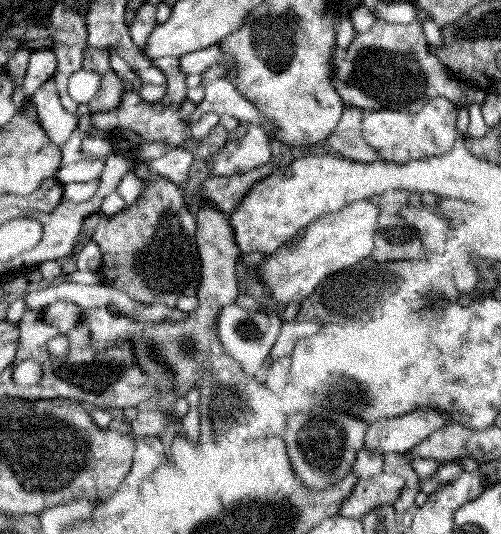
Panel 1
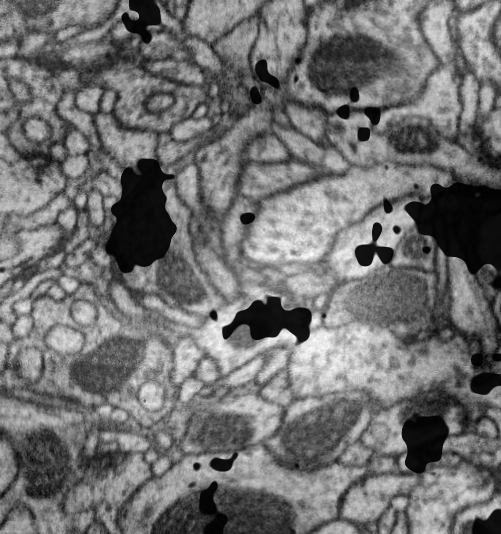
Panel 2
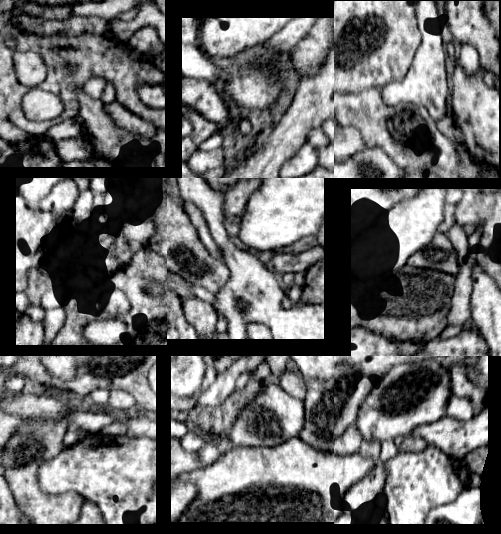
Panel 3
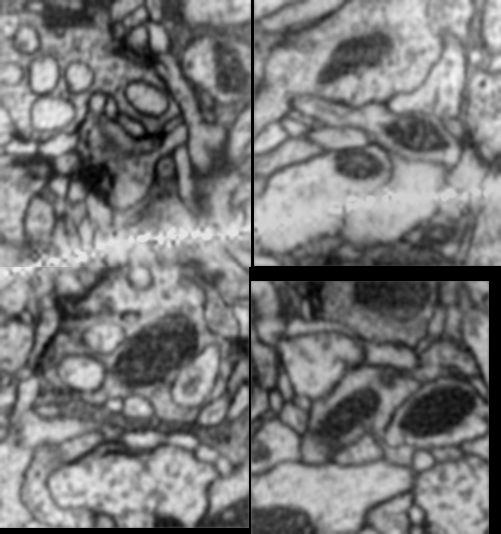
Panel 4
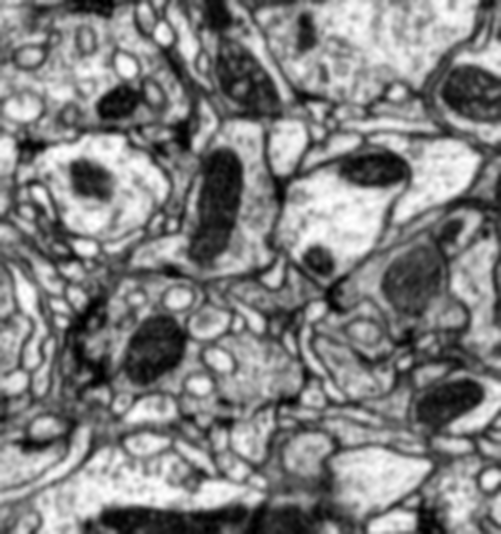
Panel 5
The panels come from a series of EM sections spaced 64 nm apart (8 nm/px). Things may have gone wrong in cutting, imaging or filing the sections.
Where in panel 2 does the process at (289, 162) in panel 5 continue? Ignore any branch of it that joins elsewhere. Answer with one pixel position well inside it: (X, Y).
(269, 148)

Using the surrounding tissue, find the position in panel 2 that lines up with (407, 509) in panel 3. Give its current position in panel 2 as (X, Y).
(433, 514)

